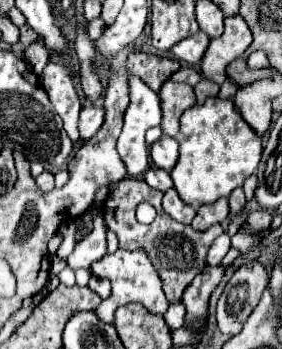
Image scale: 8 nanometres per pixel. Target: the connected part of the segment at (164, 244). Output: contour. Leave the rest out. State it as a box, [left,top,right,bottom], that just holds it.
[105,177,223,303]

